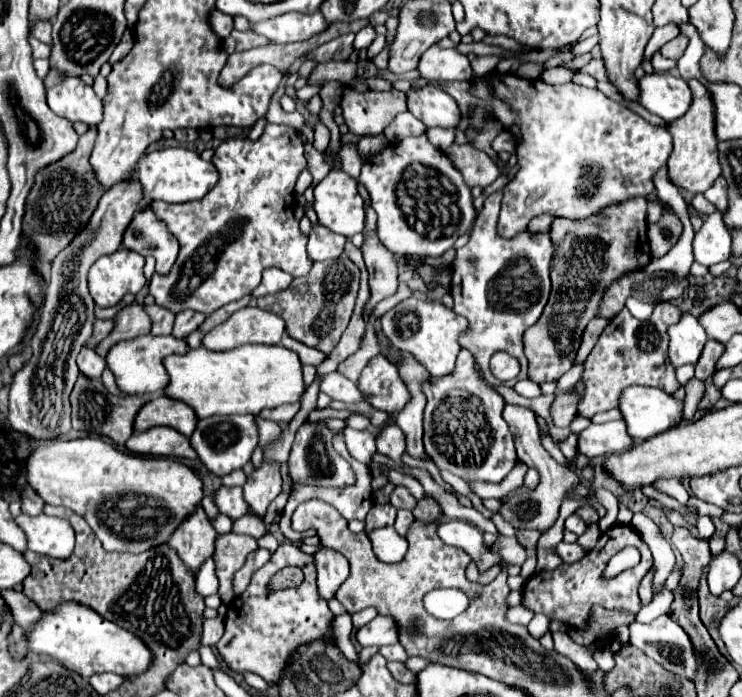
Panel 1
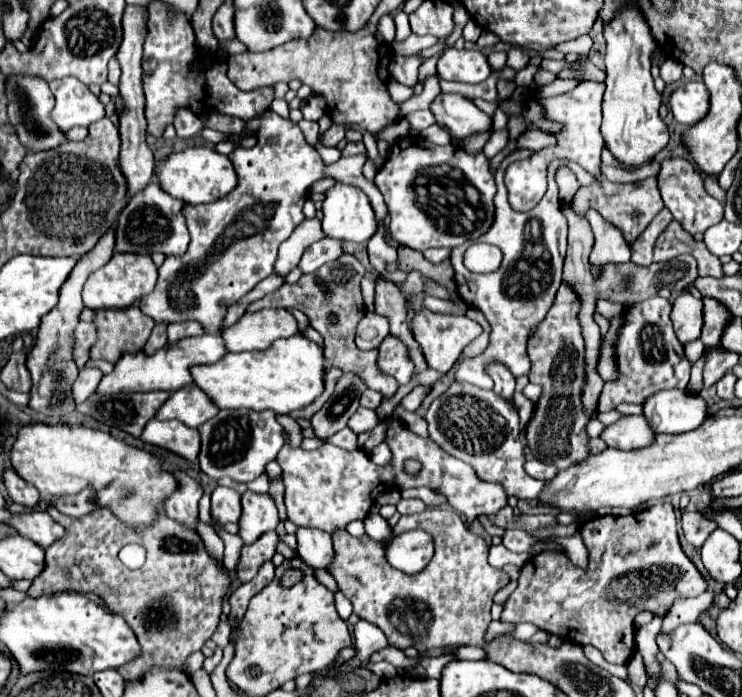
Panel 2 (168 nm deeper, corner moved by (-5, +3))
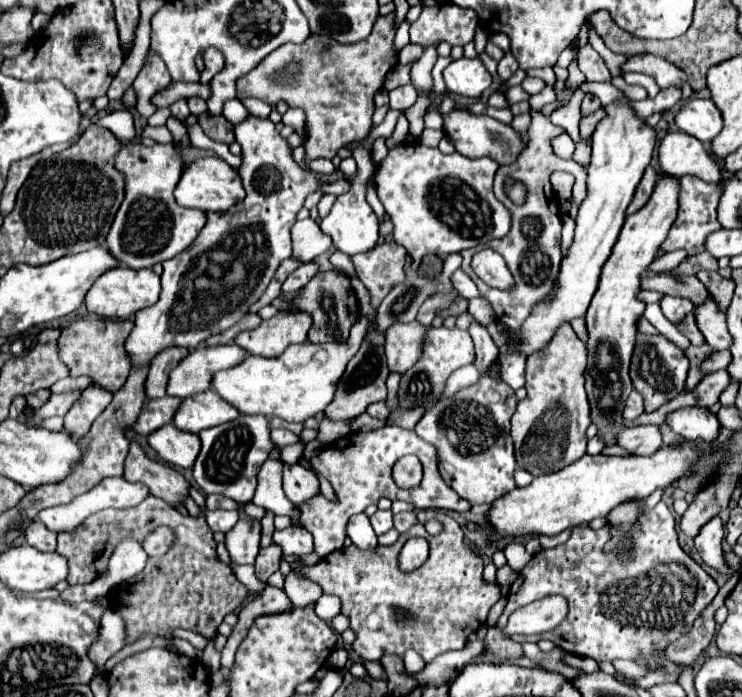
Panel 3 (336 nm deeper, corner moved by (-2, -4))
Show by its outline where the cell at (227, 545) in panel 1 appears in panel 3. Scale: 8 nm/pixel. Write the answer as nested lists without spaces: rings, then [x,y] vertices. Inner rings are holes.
[[[270,545],[266,549],[260,549],[260,553],[256,557],[256,563],[254,563],[260,581],[266,581],[272,573],[278,571],[282,555],[284,555],[282,553],[282,547],[278,547],[278,545]]]

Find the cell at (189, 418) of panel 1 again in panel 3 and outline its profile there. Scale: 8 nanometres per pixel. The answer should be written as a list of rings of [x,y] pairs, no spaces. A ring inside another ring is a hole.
[[[208,389],[182,401],[174,425],[188,433],[200,433],[202,429],[234,421],[238,415],[240,411],[236,407],[224,401],[216,391]]]

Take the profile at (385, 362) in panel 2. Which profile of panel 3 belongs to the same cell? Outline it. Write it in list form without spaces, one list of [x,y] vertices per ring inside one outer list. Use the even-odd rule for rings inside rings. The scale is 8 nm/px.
[[[418,321],[394,323],[386,329],[386,359],[390,371],[404,373],[422,357],[422,345],[428,329],[430,327]]]

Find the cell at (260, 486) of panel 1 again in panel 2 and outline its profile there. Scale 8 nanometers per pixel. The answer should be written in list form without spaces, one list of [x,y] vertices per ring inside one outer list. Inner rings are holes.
[[[247,490],[241,496],[243,514],[239,518],[239,536],[245,544],[257,540],[263,532],[275,530],[279,524],[279,512],[271,494],[257,494]]]

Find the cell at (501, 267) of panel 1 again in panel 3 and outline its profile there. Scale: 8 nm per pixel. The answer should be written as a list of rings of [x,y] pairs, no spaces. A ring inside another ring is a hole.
[[[546,85],[538,95],[532,95],[530,97],[530,105],[532,105],[532,123],[528,127],[528,149],[524,149],[522,157],[518,157],[518,161],[514,165],[504,165],[498,169],[496,173],[496,179],[494,179],[494,195],[498,197],[498,201],[502,201],[510,211],[512,211],[512,227],[508,231],[506,237],[498,239],[498,241],[490,241],[486,245],[480,245],[480,247],[474,247],[474,249],[466,249],[462,251],[462,269],[472,277],[472,281],[478,285],[480,293],[490,301],[490,305],[494,307],[496,311],[496,317],[510,329],[510,331],[518,331],[518,325],[530,315],[530,305],[534,305],[534,301],[538,301],[538,297],[544,297],[552,285],[554,285],[554,277],[558,275],[558,265],[562,261],[562,251],[560,251],[560,231],[562,231],[562,219],[558,215],[558,205],[554,201],[554,195],[552,195],[552,187],[550,187],[550,175],[554,171],[568,171],[573,173],[575,178],[575,184],[573,186],[573,198],[574,201],[580,205],[586,197],[586,179],[587,172],[578,165],[575,161],[564,161],[560,157],[554,155],[554,149],[552,149],[552,139],[556,135],[562,135],[564,129],[562,127],[556,127],[552,125],[544,115],[540,115],[538,109],[542,109],[542,105],[546,101],[552,101],[556,99],[556,91],[552,85]],[[506,177],[508,179],[514,179],[518,183],[522,183],[526,187],[526,205],[516,205],[512,203],[512,199],[508,199],[506,191],[504,191],[504,185],[506,185]],[[482,247],[490,247],[494,251],[498,251],[508,269],[512,271],[514,275],[514,281],[516,281],[516,289],[512,291],[500,291],[500,289],[492,289],[488,287],[482,279],[478,279],[476,273],[472,273],[472,267],[470,267],[470,261],[472,261],[472,255],[478,253]]]

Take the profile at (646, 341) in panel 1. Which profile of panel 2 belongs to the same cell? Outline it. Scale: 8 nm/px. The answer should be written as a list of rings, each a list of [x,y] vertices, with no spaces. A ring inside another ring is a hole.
[[[651,298],[625,310],[625,322],[615,340],[615,364],[617,380],[609,380],[603,386],[599,396],[597,412],[609,412],[621,402],[643,404],[649,394],[657,390],[687,388],[691,364],[683,354],[683,346],[677,342],[677,336],[671,326],[671,302],[663,298]]]

